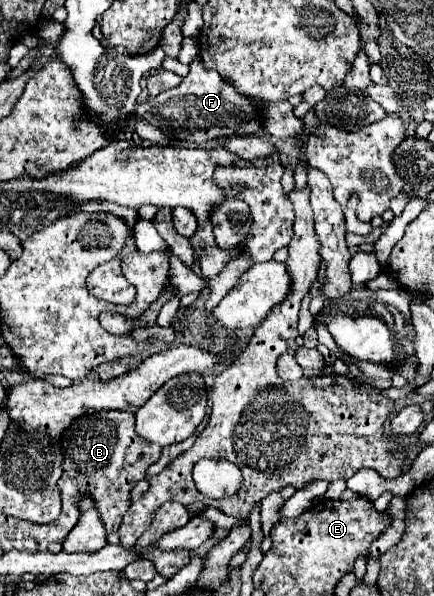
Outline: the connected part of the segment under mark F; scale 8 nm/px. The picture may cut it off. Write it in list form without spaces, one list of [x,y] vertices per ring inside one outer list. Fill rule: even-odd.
[[[196,56],[190,62],[190,74],[180,82],[180,86],[138,104],[136,116],[148,120],[152,126],[176,136],[178,140],[190,140],[192,144],[200,146],[204,142],[228,138],[232,134],[258,134],[264,128],[260,114],[262,104],[264,100],[248,98],[234,90],[232,82],[208,70]],[[244,114],[248,114],[248,122],[242,122]]]

